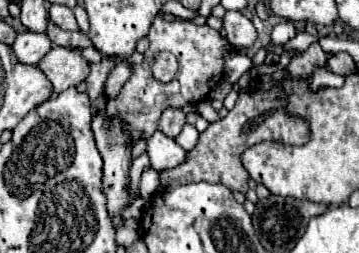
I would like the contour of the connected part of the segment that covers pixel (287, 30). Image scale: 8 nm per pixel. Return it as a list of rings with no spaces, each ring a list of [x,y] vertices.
[[[283,22],[283,24],[277,24],[273,28],[273,34],[271,34],[271,46],[283,46],[289,38],[293,38],[297,34],[293,22]]]

